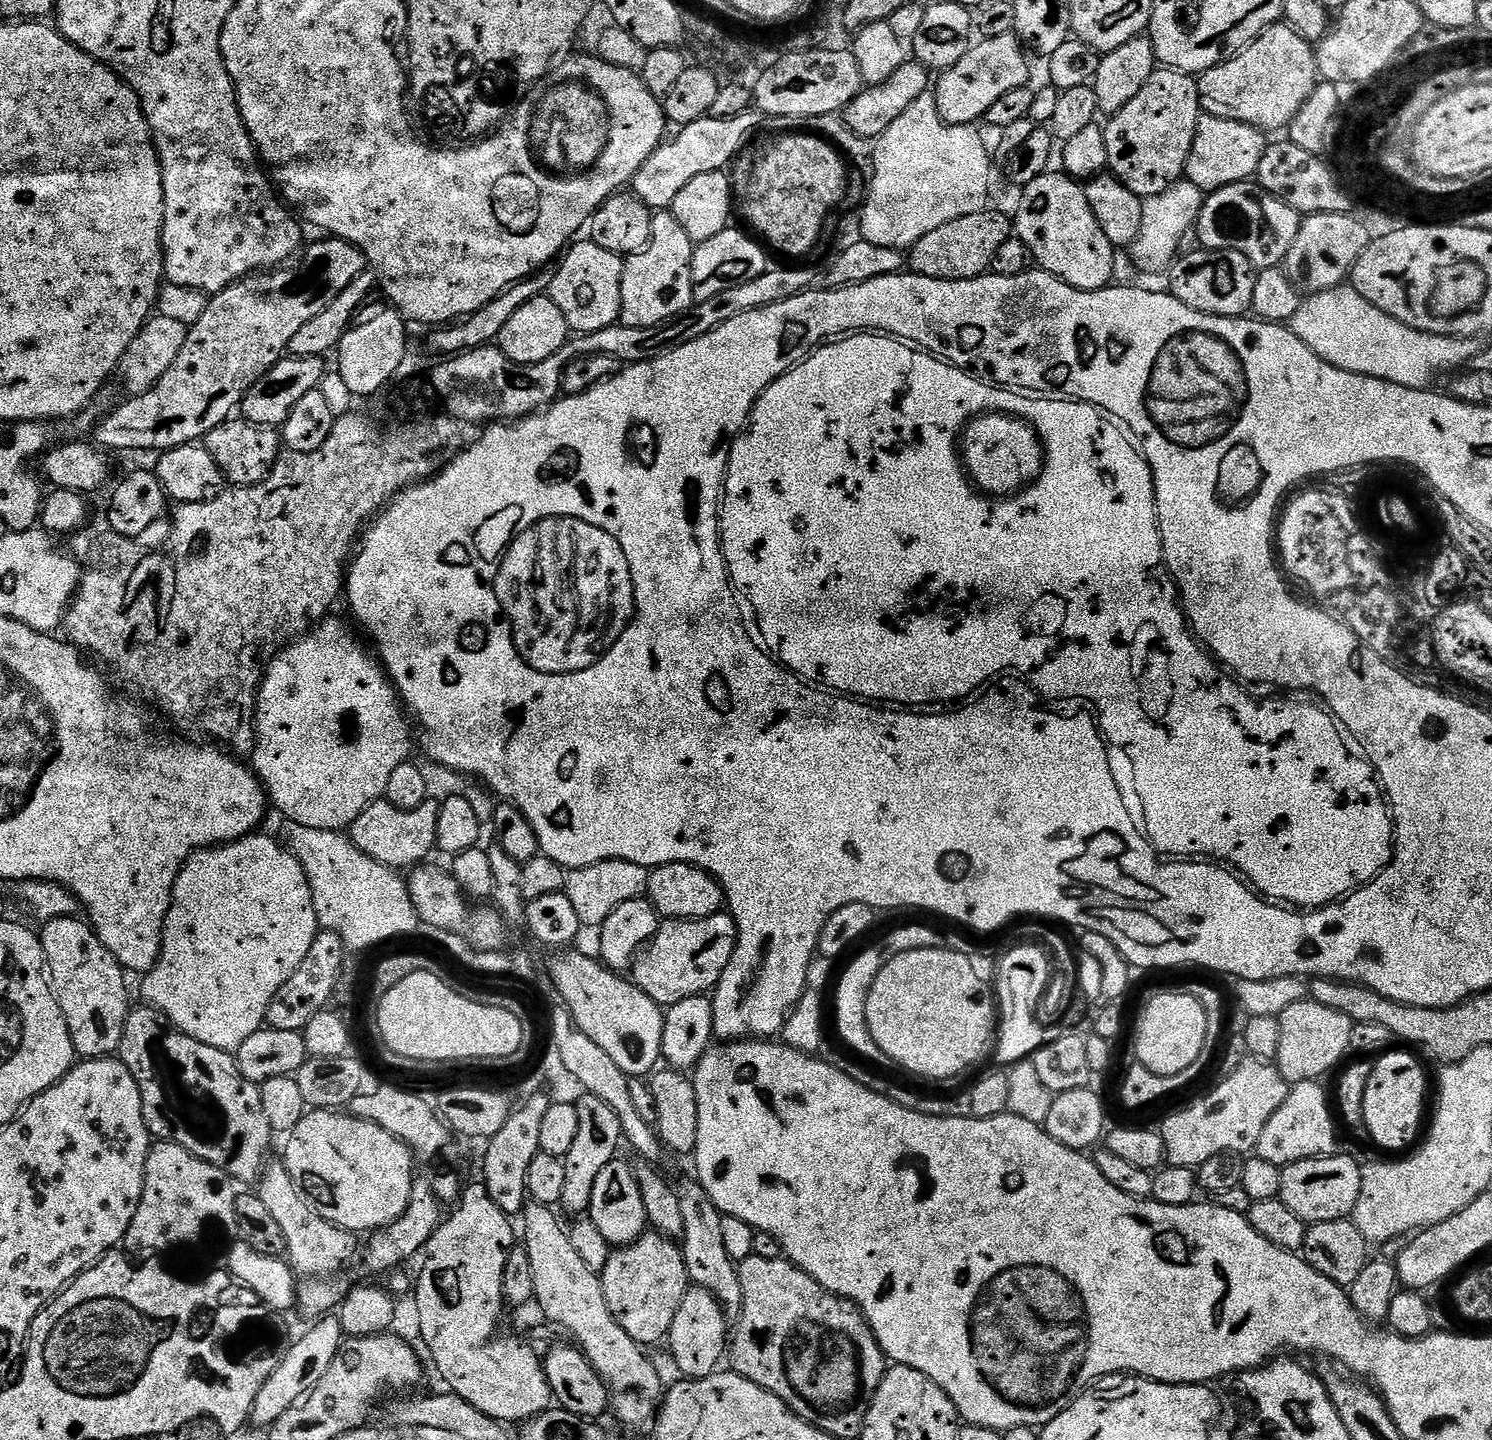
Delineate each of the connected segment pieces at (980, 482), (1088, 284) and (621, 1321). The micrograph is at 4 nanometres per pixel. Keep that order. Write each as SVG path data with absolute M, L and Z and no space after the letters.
M985 412L969 420L962 433L962 463L968 479L979 491L1003 498L1024 491L1044 469L1044 445L1032 425L1019 416L1003 412Z
M1049 170L1034 178L1034 182L1030 182L1019 193L1020 205L1016 208L1016 216L1014 215L1015 235L1028 247L1036 264L1062 282L1081 288L1084 292L1109 287L1113 283L1112 271L1117 271L1118 268L1115 262L1117 249L1112 247L1110 238L1102 234L1102 226L1098 226L1098 218L1094 218L1094 210L1090 210L1084 188L1071 176L1057 172Z
M648 1230L633 1244L609 1252L612 1253L599 1278L610 1314L614 1314L618 1326L622 1326L634 1342L642 1346L656 1344L659 1340L661 1343L670 1326L674 1326L674 1314L678 1314L678 1306L682 1306L682 1298L690 1287L681 1245L675 1239Z

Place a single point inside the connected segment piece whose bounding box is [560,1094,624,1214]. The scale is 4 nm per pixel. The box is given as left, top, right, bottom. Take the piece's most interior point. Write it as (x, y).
(600, 1135)

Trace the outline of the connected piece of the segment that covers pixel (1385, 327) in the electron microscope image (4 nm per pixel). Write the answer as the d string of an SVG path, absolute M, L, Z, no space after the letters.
M1351 286L1314 292L1301 299L1290 327L1330 366L1407 388L1427 389L1431 380L1438 379L1443 372L1455 373L1474 355L1467 339L1414 330L1366 302Z

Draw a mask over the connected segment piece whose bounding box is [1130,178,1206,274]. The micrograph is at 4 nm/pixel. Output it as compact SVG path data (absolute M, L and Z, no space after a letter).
M1186 178L1170 186L1170 190L1162 190L1162 194L1147 197L1142 206L1142 230L1138 230L1138 238L1130 246L1131 263L1144 272L1167 273L1177 259L1182 236L1194 228L1205 199L1205 192Z

